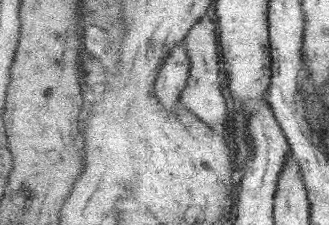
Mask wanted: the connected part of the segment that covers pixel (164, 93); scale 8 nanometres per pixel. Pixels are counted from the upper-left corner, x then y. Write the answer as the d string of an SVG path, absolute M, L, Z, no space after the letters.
M181 45L174 46L158 74L155 94L167 110L174 111L190 79L190 56Z

